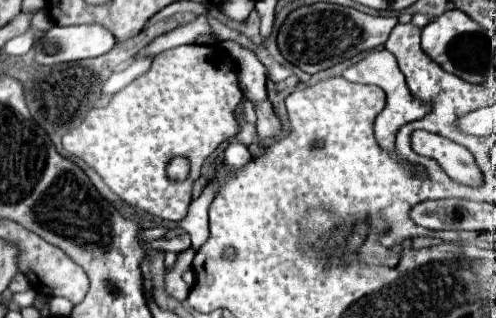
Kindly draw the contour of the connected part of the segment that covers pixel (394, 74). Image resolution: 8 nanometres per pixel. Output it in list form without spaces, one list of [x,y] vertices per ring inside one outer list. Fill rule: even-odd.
[[[374,49],[370,51],[362,61],[350,65],[344,73],[342,73],[344,79],[348,81],[354,81],[354,83],[368,83],[368,85],[378,85],[384,89],[384,93],[388,95],[388,101],[386,103],[386,109],[384,113],[380,113],[380,123],[374,125],[378,129],[374,129],[374,137],[378,141],[378,145],[382,149],[386,147],[394,147],[394,141],[396,141],[396,133],[398,133],[398,127],[406,125],[408,121],[416,121],[418,117],[424,115],[424,103],[422,101],[416,101],[410,93],[410,89],[406,87],[406,79],[402,75],[402,71],[398,69],[398,63],[394,59],[394,55],[386,49]],[[382,121],[388,121],[388,123],[382,123]]]

